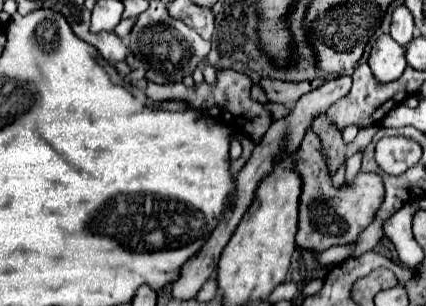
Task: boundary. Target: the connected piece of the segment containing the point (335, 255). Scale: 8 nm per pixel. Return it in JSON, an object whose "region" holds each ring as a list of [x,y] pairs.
{"region":[[[343,245],[343,247],[331,247],[328,250],[317,254],[317,261],[320,265],[328,263],[341,263],[355,251],[355,245]]]}

